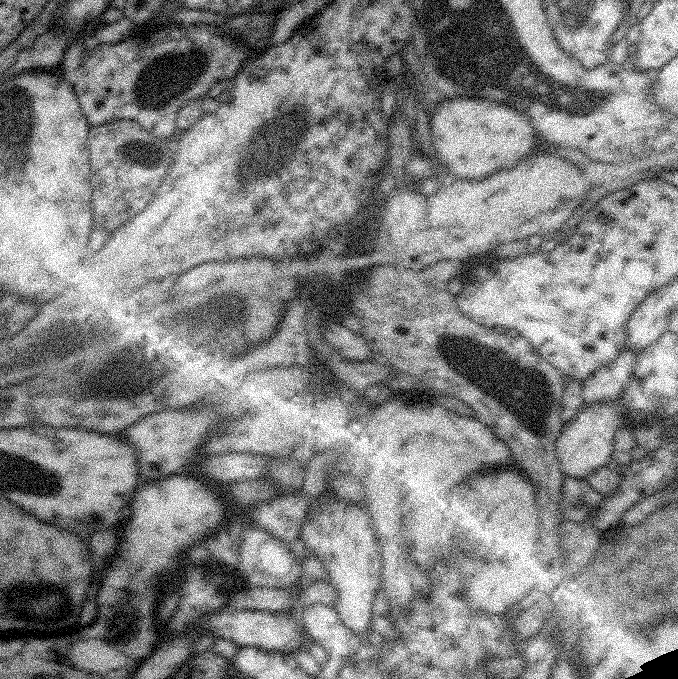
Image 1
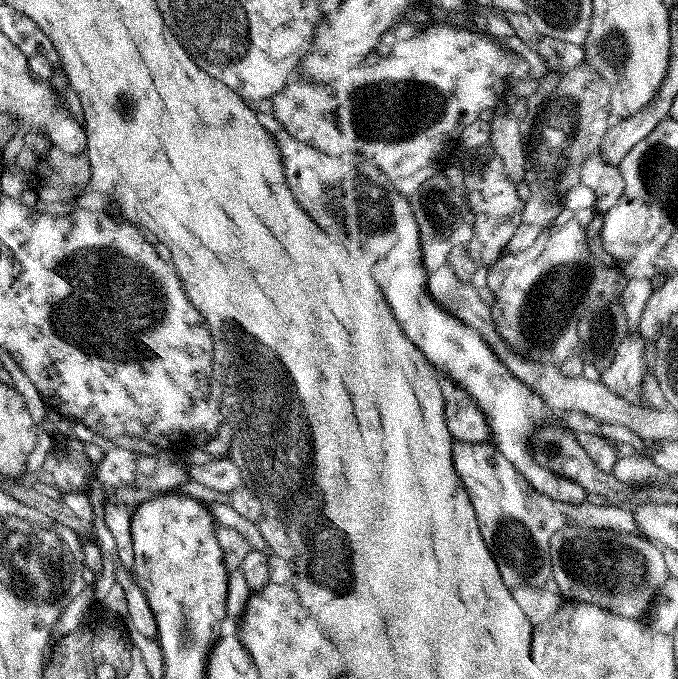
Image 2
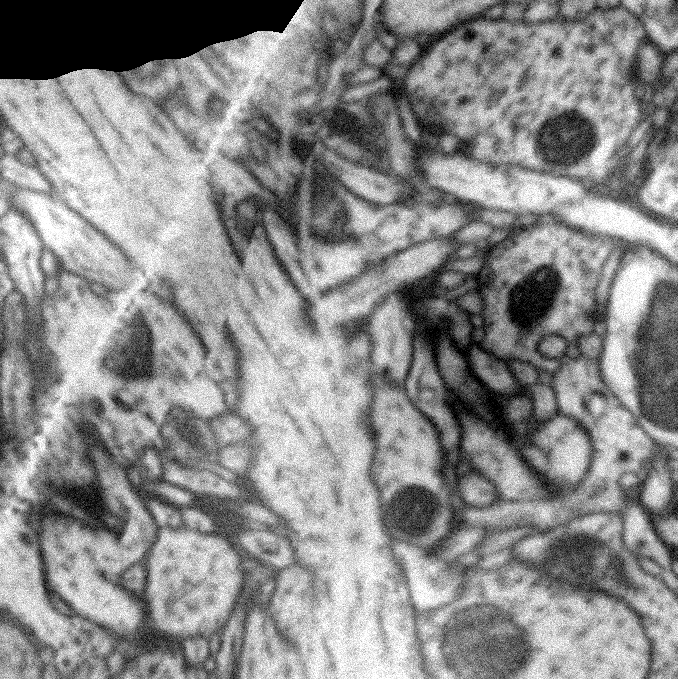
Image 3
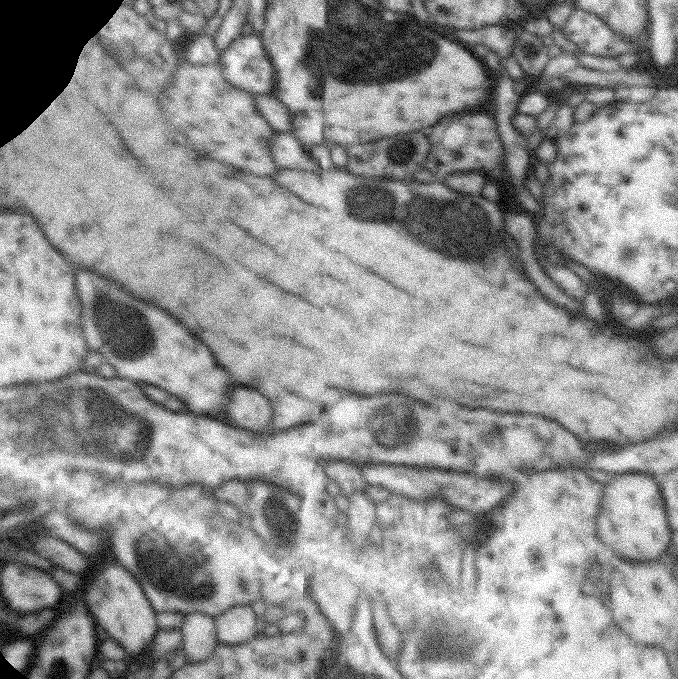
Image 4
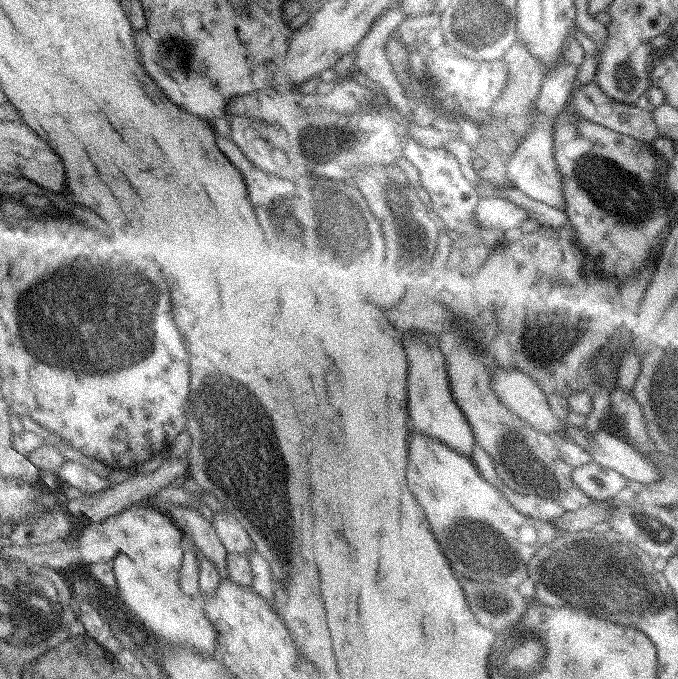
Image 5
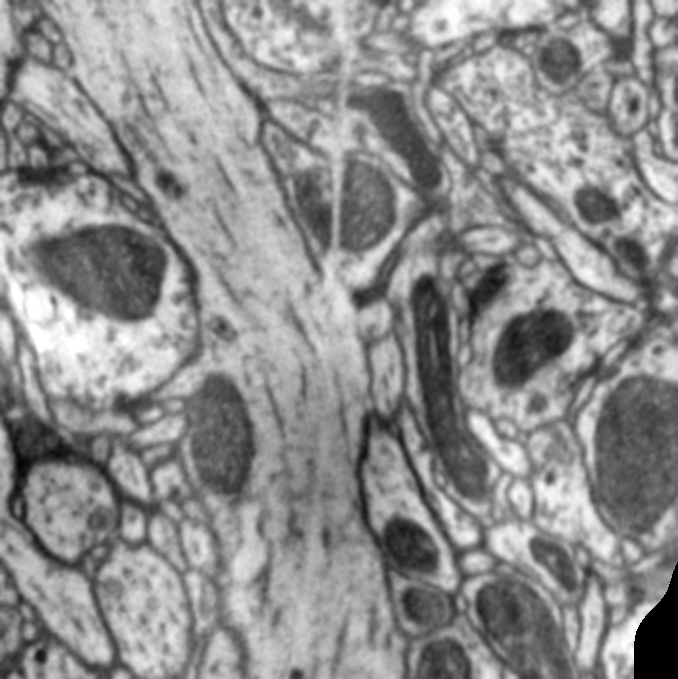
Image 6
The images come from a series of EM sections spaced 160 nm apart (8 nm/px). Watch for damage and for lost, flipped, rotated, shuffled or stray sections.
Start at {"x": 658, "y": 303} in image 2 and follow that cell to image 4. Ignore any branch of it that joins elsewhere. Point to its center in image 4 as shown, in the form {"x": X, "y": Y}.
{"x": 236, "y": 626}

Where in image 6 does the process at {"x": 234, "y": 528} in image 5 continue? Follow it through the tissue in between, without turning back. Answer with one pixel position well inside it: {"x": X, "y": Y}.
{"x": 200, "y": 551}

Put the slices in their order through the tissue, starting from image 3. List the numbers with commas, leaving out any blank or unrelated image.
3, 6, 5, 2, 4, 1

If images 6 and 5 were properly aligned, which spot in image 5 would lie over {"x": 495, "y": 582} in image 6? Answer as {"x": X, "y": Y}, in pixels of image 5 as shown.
{"x": 563, "y": 545}

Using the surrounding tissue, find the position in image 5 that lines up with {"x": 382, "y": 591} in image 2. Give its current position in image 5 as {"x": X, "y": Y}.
{"x": 326, "y": 616}

